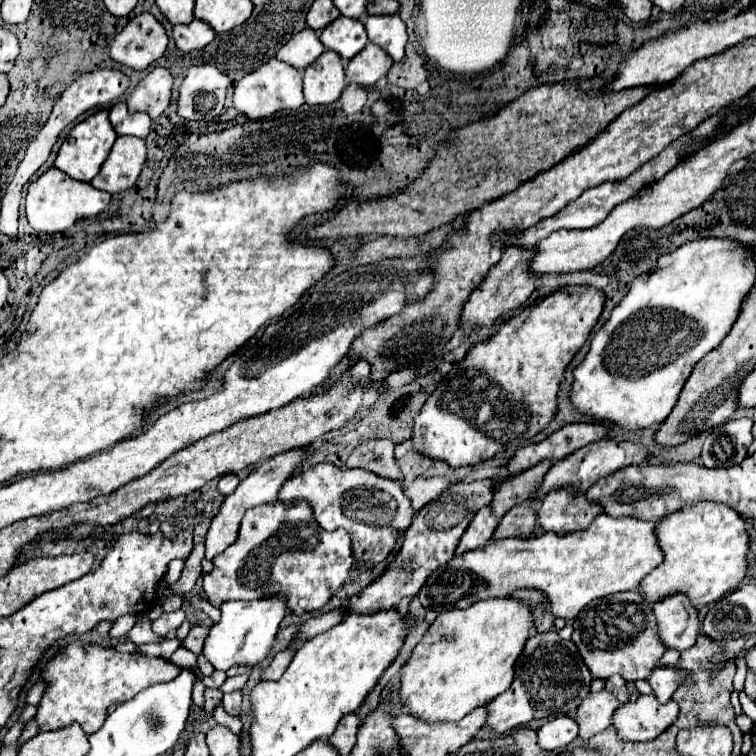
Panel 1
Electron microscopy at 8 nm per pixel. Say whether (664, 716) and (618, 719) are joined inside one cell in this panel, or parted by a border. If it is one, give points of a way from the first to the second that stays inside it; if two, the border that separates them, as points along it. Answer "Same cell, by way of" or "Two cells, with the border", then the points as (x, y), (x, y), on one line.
Same cell, by way of (660, 720), (640, 711)

